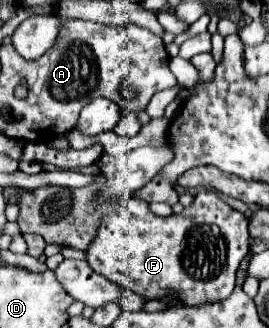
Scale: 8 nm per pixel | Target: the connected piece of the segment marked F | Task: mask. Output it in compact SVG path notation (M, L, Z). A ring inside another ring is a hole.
M198 192L188 208L166 218L152 214L148 202L128 198L124 206L104 216L98 236L88 248L88 264L96 274L108 278L114 284L120 284L122 288L146 300L164 300L164 296L174 292L186 306L198 306L208 300L224 300L228 298L228 294L232 294L236 286L236 270L240 260L248 252L248 244L248 220L242 212L228 206L214 192Z

